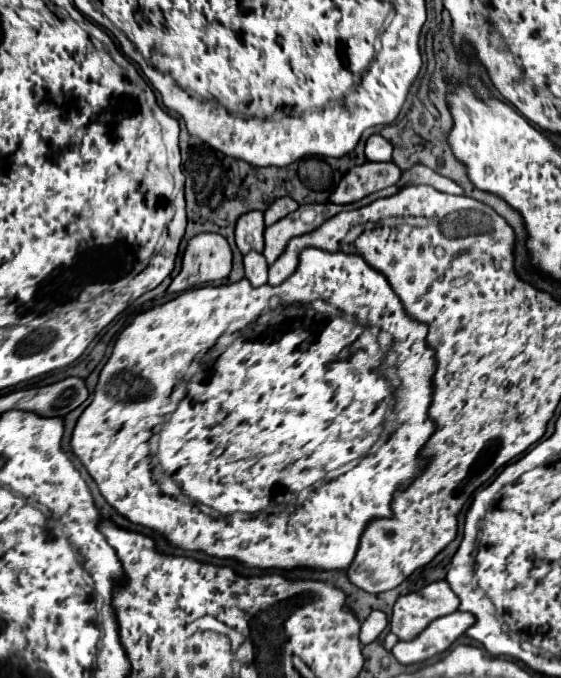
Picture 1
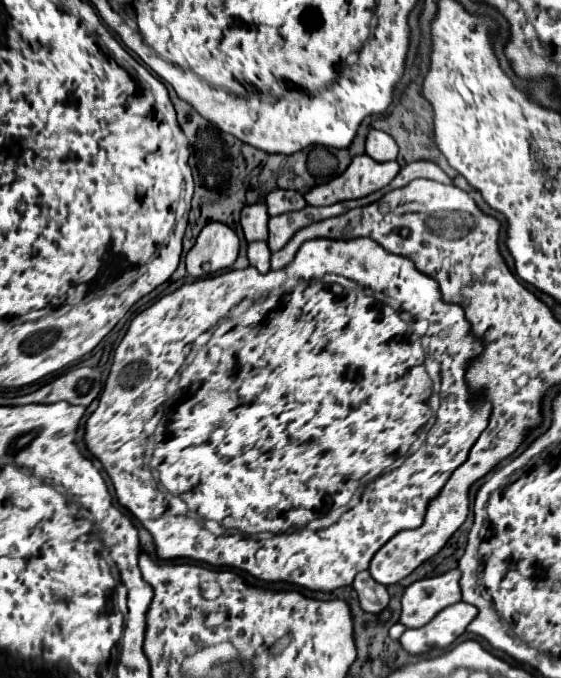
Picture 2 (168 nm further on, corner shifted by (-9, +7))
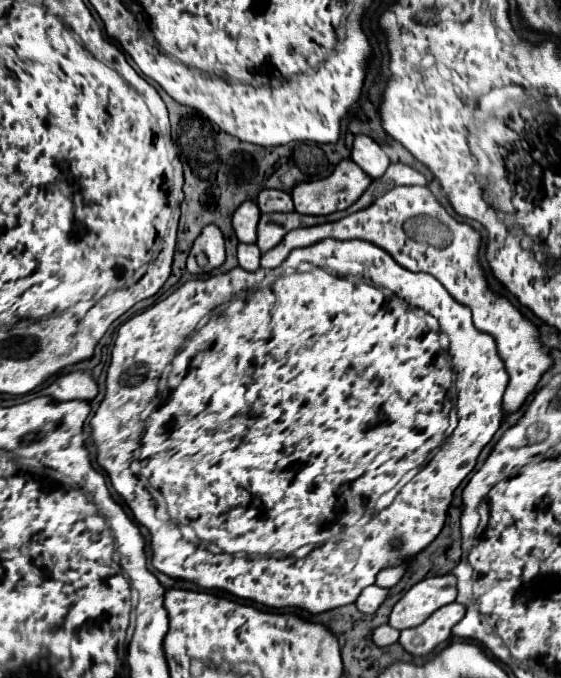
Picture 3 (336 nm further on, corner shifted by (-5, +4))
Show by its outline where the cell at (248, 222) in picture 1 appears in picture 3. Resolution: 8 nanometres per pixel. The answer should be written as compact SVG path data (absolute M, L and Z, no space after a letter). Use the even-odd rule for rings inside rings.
M247 200L243 202L235 214L233 214L233 230L239 238L239 242L245 244L255 244L257 242L257 224L259 224L259 208L255 202Z

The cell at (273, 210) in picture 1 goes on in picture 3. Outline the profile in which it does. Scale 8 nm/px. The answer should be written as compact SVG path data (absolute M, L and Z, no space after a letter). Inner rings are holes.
M267 188L263 192L259 192L257 206L259 206L259 210L263 214L273 212L273 210L277 210L277 212L293 212L295 210L293 200L291 200L291 196L287 192L283 192L283 190L267 190Z

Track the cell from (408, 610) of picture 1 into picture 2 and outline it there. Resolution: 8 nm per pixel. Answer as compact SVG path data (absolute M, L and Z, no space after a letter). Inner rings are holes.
M451 569L443 575L427 577L411 583L401 597L403 611L399 623L403 623L409 629L423 627L441 609L461 601L459 577L461 577L459 569Z

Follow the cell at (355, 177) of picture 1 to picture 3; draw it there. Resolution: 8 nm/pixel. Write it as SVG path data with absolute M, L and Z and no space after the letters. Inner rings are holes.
M341 160L333 174L321 180L313 180L313 182L303 182L297 184L291 192L291 198L295 202L295 210L299 214L313 214L313 216L323 216L323 214L331 214L337 210L345 210L349 208L353 202L359 200L359 196L369 188L369 184L373 182L373 178L369 174L365 174L353 160Z

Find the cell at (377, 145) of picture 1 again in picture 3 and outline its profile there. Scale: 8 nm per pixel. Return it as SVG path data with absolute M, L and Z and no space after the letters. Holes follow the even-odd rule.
M361 134L361 136L355 138L351 160L355 164L359 164L361 170L365 170L367 174L371 174L371 178L383 176L385 170L391 164L389 156L383 152L383 148L373 138L369 138L365 134Z

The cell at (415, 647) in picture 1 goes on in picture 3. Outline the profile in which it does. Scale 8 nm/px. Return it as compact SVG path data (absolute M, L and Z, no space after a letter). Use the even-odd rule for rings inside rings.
M451 602L437 612L433 612L423 624L403 630L399 644L415 656L425 656L433 652L441 642L451 638L453 626L465 616L465 606L459 602Z

